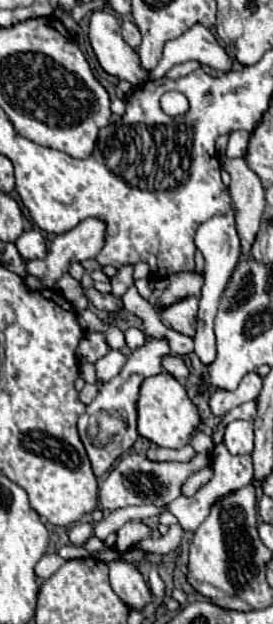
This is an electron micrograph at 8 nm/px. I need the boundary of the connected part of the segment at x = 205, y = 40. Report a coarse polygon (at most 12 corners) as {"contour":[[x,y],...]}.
{"contour":[[196,23],[164,45],[164,57],[148,73],[162,79],[172,65],[190,59],[220,73],[232,59],[210,29]]}

